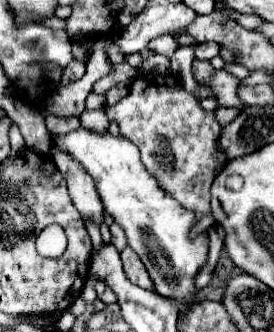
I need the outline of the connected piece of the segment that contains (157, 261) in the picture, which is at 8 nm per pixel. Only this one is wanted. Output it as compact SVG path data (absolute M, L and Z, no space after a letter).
M78 127L72 133L56 135L54 147L78 161L94 179L104 211L110 213L124 229L128 245L138 253L150 273L154 291L176 299L188 295L194 289L192 279L206 263L208 235L202 233L196 239L188 239L188 231L194 225L194 213L182 209L172 197L166 197L166 193L158 189L156 181L150 179L140 161L138 147L122 135L112 135L110 131L90 131L84 127Z

